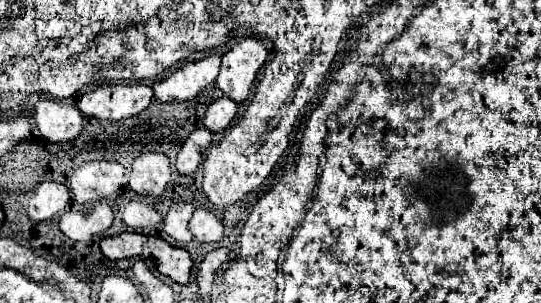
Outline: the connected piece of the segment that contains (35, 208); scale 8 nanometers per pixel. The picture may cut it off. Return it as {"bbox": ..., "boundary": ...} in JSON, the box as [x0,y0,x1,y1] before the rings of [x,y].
{"bbox":[27,179,69,221],"boundary":[[[47,179],[37,185],[33,195],[27,201],[27,217],[31,221],[45,221],[57,215],[69,205],[69,187],[65,183]]]}

